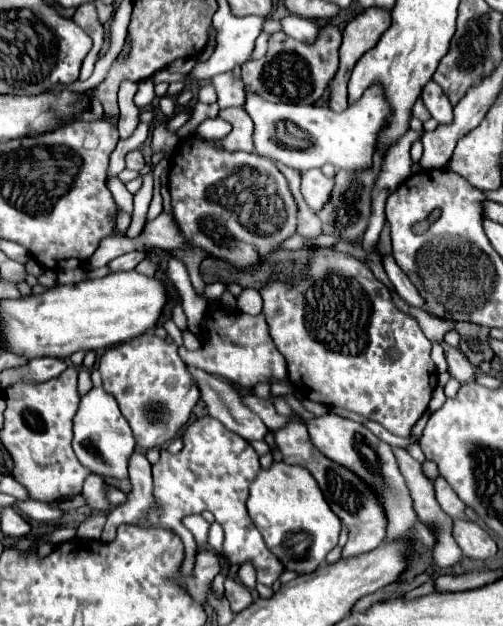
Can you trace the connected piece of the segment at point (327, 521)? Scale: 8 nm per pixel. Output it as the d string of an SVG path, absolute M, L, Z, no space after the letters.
M272 462L270 468L262 468L250 486L246 506L268 550L278 556L286 570L312 572L338 544L342 522L326 504L314 476L302 466Z

